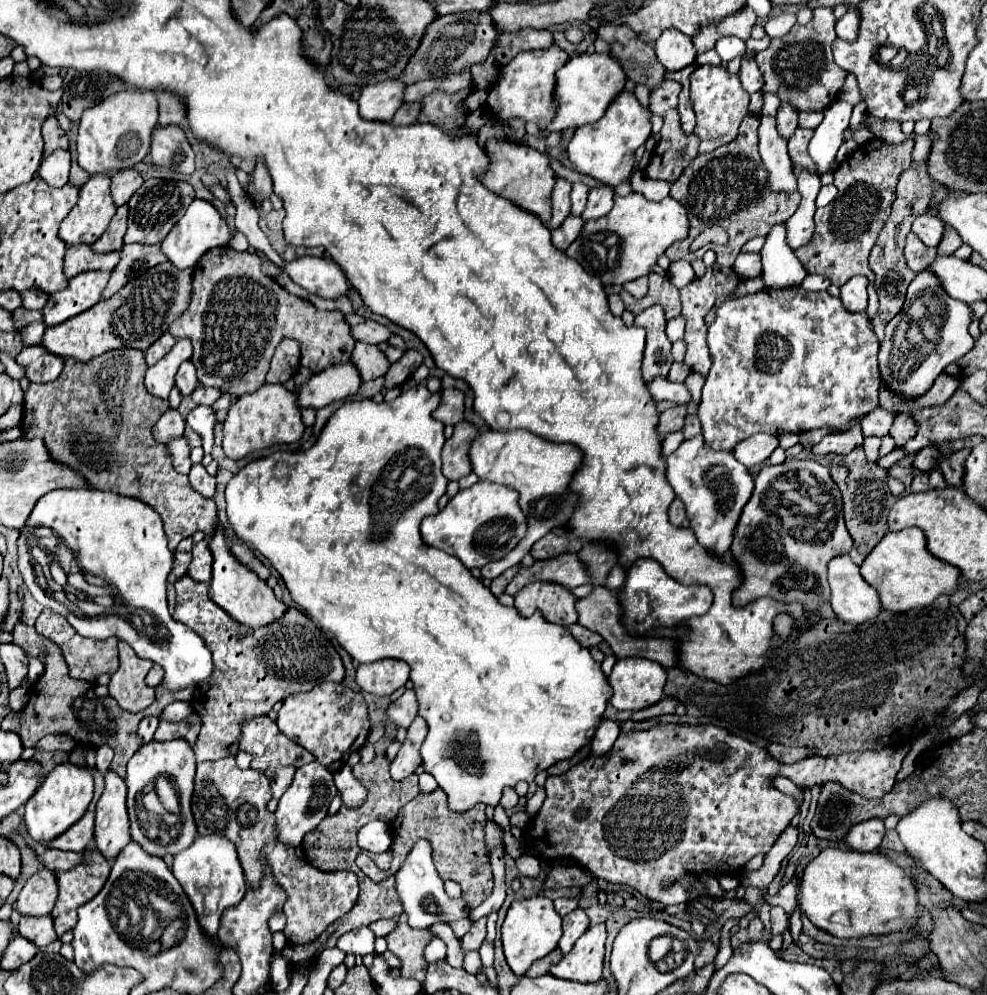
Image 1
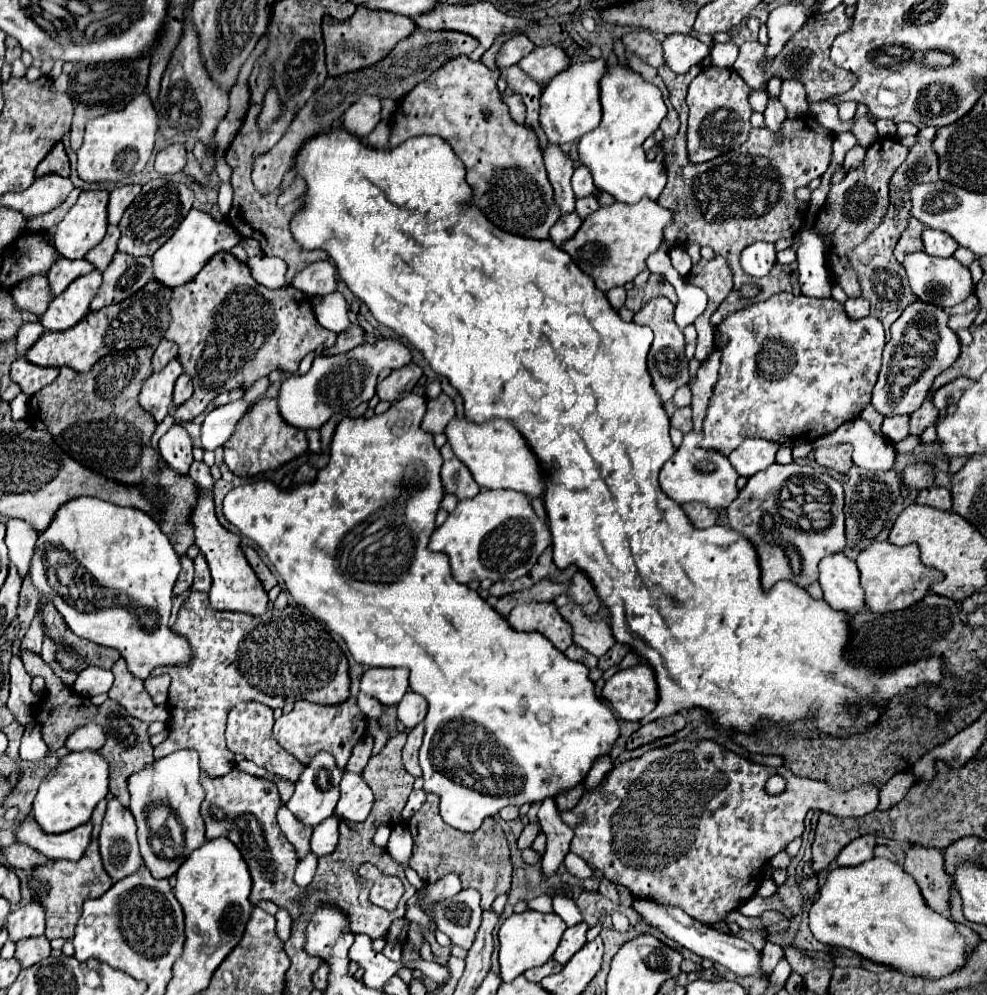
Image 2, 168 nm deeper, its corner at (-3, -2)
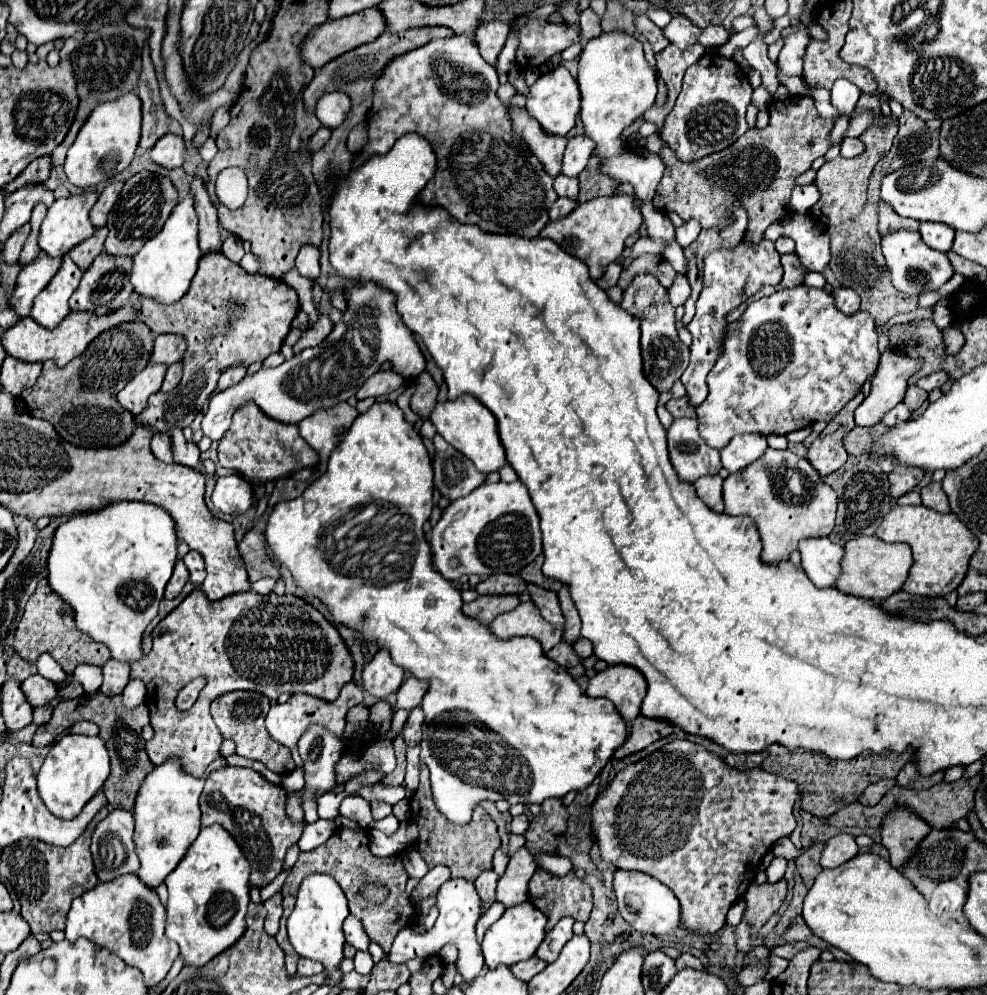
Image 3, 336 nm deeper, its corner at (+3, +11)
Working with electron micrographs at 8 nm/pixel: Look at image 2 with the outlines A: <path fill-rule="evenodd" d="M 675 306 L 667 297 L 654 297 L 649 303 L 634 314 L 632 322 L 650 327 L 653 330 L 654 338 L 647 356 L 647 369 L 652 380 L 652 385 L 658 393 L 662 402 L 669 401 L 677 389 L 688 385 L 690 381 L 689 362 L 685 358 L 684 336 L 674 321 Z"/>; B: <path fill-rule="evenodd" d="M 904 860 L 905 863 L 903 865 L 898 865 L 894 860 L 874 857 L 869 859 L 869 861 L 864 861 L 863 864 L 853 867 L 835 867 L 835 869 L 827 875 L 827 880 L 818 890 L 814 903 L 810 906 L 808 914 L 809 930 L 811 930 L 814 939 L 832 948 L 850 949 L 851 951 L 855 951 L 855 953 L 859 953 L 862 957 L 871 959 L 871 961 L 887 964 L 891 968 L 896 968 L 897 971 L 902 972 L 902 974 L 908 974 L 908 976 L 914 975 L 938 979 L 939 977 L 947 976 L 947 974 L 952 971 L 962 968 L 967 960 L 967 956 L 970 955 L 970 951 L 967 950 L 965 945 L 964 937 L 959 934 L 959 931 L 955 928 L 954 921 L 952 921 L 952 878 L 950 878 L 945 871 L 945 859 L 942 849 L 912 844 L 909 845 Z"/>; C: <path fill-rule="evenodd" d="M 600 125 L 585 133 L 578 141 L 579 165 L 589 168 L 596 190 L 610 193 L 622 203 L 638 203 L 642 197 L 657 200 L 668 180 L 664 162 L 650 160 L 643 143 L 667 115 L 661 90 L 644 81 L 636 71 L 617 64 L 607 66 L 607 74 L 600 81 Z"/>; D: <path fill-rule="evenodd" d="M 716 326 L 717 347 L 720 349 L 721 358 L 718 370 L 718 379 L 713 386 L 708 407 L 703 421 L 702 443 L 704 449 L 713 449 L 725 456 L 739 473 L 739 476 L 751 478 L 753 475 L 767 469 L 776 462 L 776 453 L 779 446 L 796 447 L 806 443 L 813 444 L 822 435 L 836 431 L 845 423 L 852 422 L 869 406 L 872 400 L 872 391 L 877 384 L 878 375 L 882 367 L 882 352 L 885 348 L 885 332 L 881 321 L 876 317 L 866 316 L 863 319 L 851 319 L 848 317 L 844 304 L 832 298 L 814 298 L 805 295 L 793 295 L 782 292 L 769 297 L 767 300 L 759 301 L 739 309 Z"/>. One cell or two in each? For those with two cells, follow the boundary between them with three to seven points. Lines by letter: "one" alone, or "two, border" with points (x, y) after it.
A: one
B: two, border (902, 865), (902, 868), (918, 886), (924, 902), (930, 908), (951, 920)
C: one
D: two, border (778, 446), (766, 438), (752, 436), (743, 440), (727, 455)

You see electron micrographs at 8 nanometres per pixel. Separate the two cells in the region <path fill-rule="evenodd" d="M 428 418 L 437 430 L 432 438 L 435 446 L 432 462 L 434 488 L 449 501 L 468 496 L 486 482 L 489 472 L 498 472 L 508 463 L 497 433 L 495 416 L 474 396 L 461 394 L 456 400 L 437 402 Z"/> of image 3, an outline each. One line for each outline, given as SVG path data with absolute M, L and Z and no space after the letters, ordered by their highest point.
M461 394L456 400L437 402L428 416L431 424L435 426L437 433L445 439L452 448L455 448L464 456L467 456L480 472L498 472L498 469L506 465L505 449L501 445L501 439L497 433L497 421L493 413L489 411L481 401L469 394Z
M439 433L435 434L432 442L435 446L435 458L433 458L432 462L434 488L439 490L439 494L441 494L442 497L449 499L449 501L463 498L486 482L487 474L480 472L467 456L464 456L458 450L452 448L451 444L448 444Z

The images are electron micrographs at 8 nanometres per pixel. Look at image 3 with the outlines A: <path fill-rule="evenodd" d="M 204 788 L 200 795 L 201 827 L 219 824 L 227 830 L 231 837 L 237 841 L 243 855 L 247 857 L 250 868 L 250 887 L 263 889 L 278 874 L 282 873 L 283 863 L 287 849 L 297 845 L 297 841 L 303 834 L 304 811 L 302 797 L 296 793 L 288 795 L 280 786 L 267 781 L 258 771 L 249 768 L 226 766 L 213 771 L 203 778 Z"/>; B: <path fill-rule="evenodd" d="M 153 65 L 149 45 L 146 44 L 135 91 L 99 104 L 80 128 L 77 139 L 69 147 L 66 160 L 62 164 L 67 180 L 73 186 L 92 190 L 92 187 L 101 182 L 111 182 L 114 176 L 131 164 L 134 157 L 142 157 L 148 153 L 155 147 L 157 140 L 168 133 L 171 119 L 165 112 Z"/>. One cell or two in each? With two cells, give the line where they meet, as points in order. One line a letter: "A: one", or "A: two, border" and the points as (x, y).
A: two, border (288, 795), (285, 803), (286, 813), (295, 823), (303, 822)
B: two, border (135, 91), (140, 100), (141, 125), (139, 141), (136, 145), (134, 156)

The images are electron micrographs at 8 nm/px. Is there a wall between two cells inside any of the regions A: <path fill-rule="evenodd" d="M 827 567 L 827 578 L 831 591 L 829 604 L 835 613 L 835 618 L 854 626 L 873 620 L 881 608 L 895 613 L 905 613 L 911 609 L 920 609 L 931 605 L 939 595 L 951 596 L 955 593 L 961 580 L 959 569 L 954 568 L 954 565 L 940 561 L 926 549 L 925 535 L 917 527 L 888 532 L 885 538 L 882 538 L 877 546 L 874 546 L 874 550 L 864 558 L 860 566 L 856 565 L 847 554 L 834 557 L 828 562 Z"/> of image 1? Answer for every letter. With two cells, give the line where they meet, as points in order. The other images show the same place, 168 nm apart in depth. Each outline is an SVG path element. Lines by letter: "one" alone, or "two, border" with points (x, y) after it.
A: two, border (860, 566), (859, 574), (875, 590), (881, 607)

